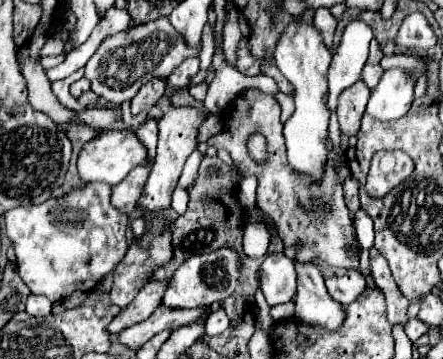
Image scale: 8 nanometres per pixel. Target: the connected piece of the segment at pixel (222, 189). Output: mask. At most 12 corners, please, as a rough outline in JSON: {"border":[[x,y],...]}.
{"border":[[200,163],[186,214],[170,228],[174,256],[154,270],[168,280],[190,256],[242,252],[244,210],[232,170]]}

